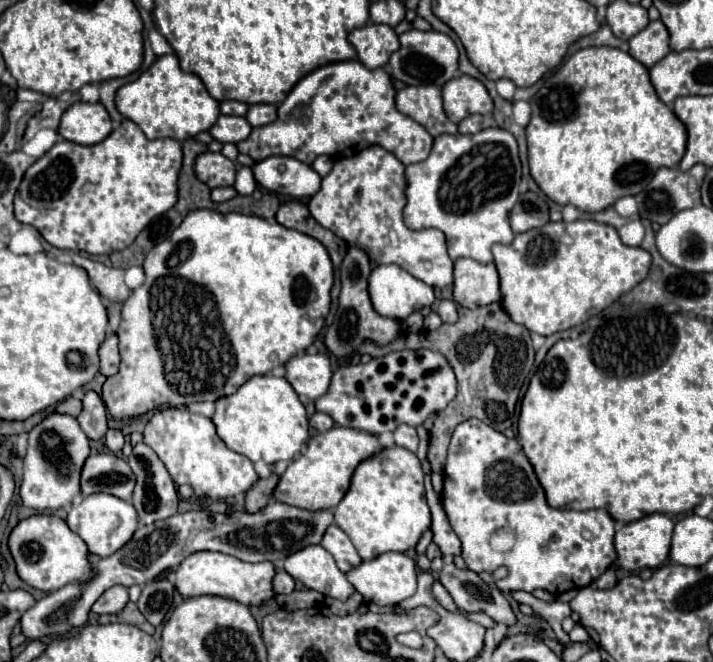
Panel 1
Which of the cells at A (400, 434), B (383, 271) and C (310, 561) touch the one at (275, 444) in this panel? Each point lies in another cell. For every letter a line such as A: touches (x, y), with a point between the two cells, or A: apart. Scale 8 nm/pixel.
A: apart
B: apart
C: apart

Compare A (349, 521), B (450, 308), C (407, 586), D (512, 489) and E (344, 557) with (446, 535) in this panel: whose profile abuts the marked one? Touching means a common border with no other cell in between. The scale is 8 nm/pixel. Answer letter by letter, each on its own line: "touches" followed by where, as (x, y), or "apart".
A: touches (427, 503)
B: apart
C: apart
D: touches (450, 524)
E: apart

